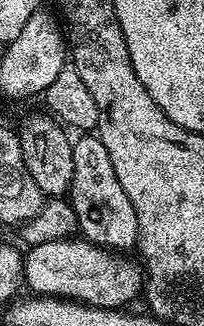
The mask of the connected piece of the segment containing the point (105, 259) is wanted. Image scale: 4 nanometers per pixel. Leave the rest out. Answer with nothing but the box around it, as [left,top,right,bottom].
[23,236,145,310]

